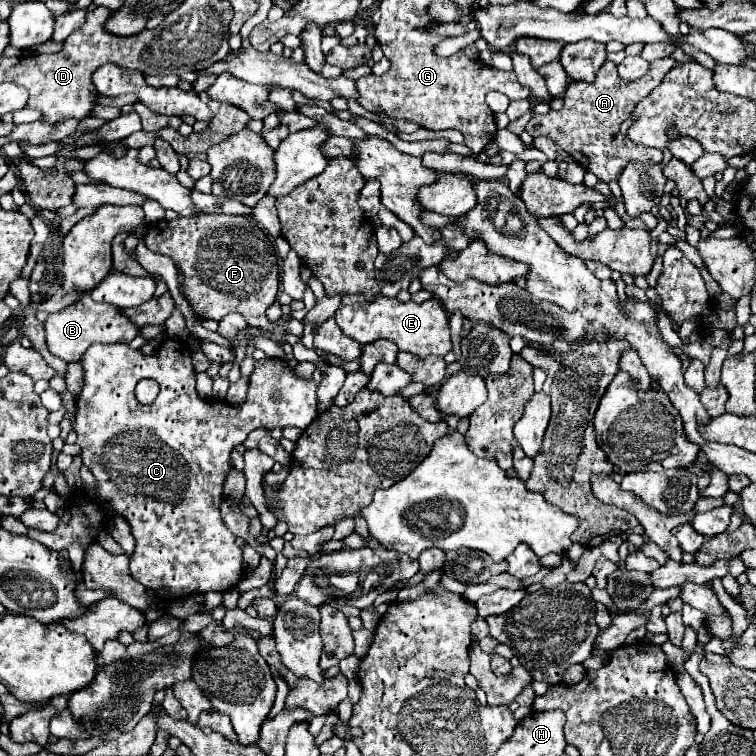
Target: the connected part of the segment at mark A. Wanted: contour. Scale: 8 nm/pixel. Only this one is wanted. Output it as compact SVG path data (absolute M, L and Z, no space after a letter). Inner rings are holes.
M666 57L650 65L650 71L632 83L626 83L618 77L616 65L612 61L606 61L600 71L596 73L596 79L592 83L586 81L574 81L568 85L564 93L564 107L562 111L550 109L546 115L536 115L528 121L526 131L532 137L550 137L554 143L558 143L570 157L580 163L584 169L592 171L600 181L610 183L620 177L622 169L630 161L640 163L660 163L662 151L650 149L646 145L638 145L622 135L620 125L630 117L634 105L642 101L650 91L664 79L664 75L674 67L674 59Z

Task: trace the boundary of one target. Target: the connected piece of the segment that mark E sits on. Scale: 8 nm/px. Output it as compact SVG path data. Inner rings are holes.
M344 295L338 311L334 313L336 323L348 335L350 339L366 345L372 343L370 339L390 339L398 345L400 351L408 351L418 355L420 359L428 355L444 357L450 349L450 325L448 325L448 313L442 307L438 299L430 299L424 303L402 303L398 299L390 297L378 297L372 301L366 301L364 295Z

